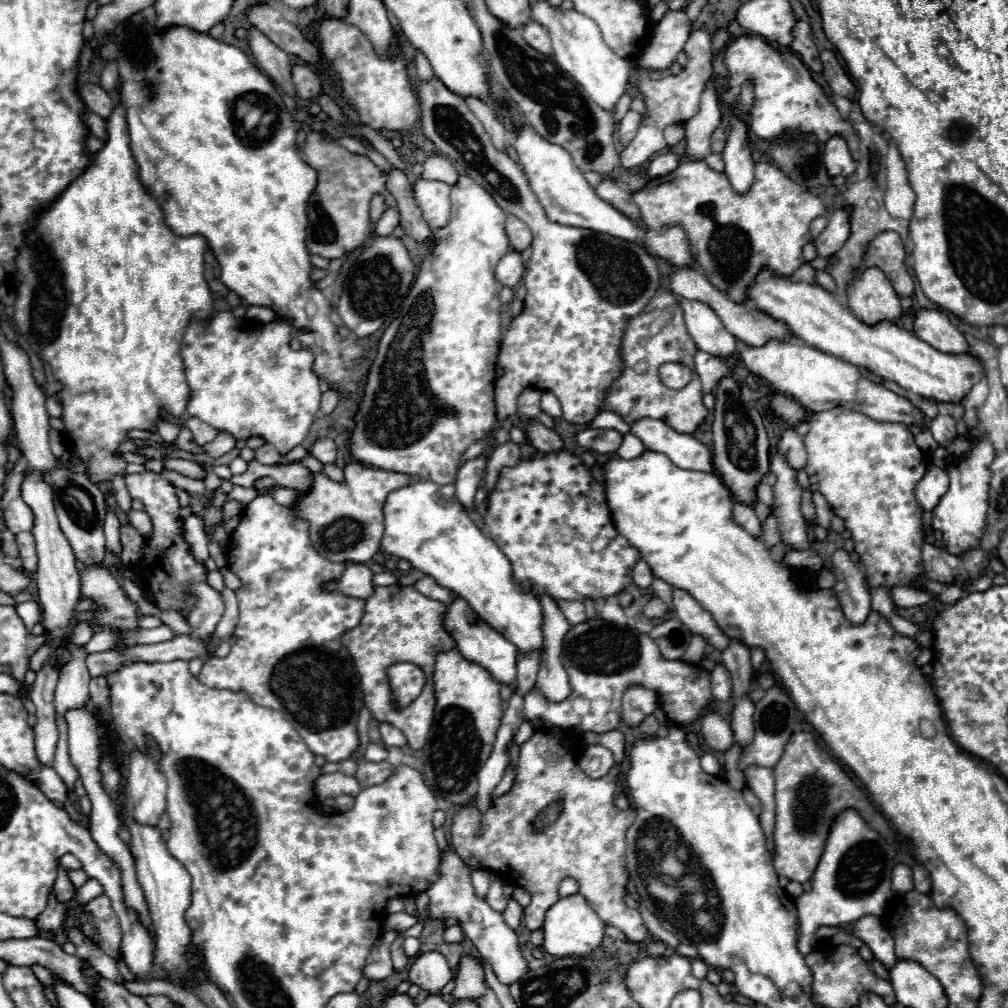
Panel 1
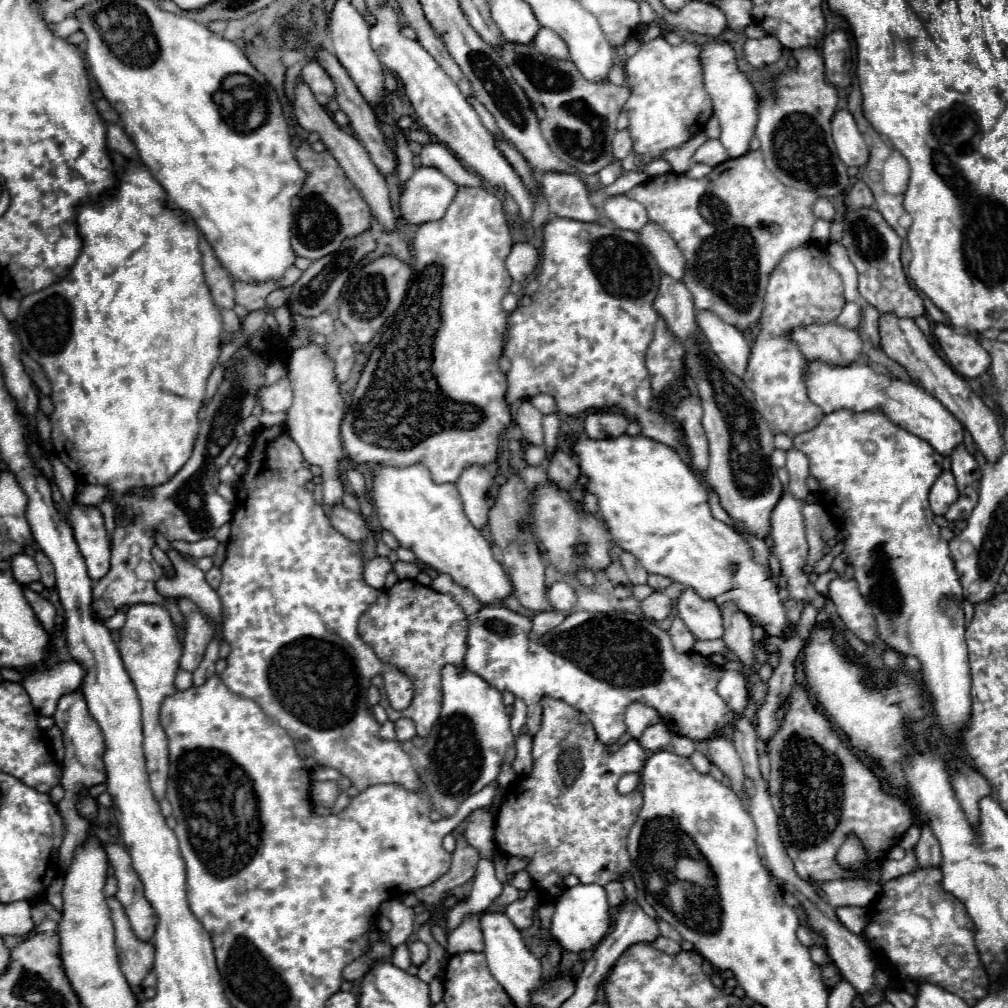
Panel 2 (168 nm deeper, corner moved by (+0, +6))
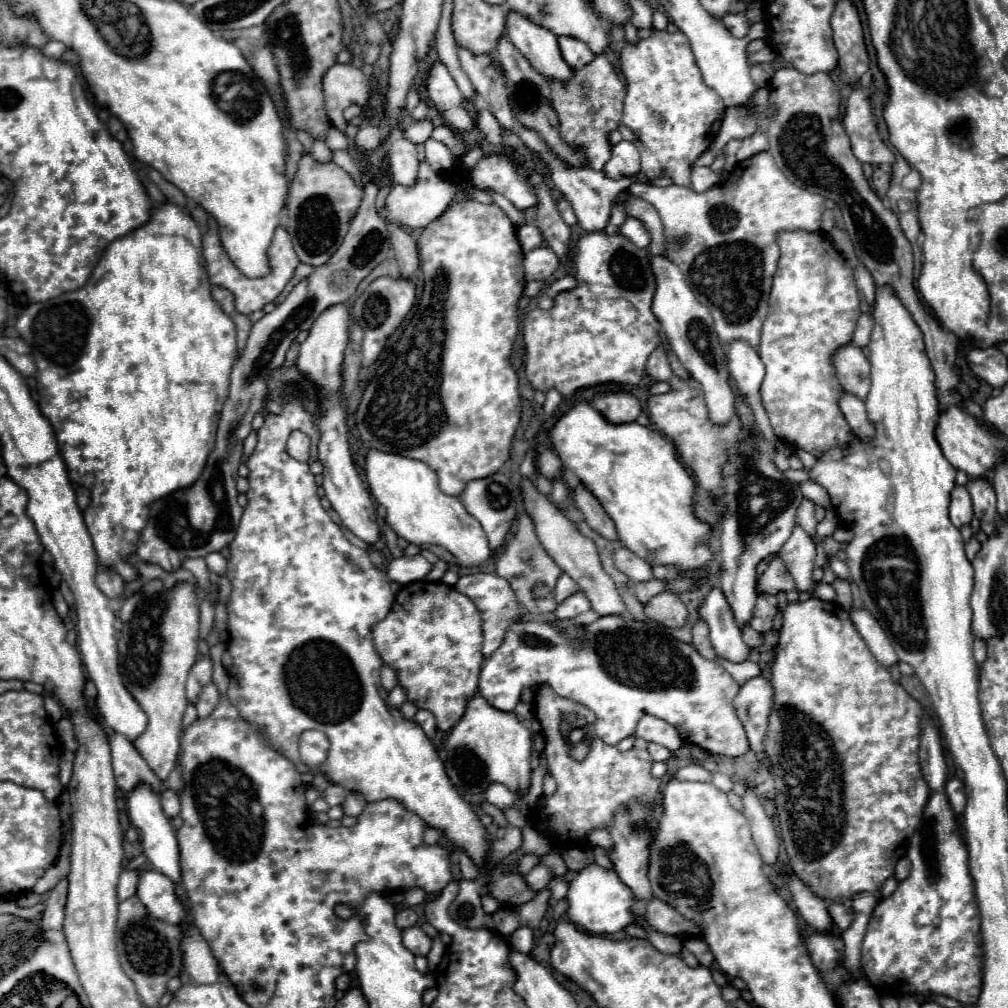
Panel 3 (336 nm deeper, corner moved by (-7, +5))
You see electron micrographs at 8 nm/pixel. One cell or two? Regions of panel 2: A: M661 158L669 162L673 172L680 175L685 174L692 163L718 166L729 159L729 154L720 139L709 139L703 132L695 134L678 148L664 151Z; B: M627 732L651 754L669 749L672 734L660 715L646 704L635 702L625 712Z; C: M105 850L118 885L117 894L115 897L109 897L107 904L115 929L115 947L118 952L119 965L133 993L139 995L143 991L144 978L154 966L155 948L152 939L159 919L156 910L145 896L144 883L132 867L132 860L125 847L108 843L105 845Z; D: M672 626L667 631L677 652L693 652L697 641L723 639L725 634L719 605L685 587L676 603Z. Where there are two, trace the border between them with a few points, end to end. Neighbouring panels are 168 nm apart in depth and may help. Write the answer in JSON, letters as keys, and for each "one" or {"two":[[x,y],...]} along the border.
{"A":{"two":[[709,139],[706,139],[695,150],[690,159],[692,162]]},"B":{"two":[[660,720],[658,723],[650,725],[637,741]]},"C":{"two":[[115,896],[123,907],[135,934],[142,940],[151,940]]},"D":{"two":[[675,614],[685,623],[687,629],[697,640]]}}

